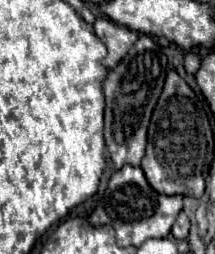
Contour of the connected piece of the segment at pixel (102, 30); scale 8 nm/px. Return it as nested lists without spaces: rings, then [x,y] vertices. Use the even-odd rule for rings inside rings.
[[[97,18],[93,30],[109,50],[107,56],[101,60],[107,70],[113,70],[139,38],[135,30],[129,30],[127,26],[119,26],[109,18]]]

